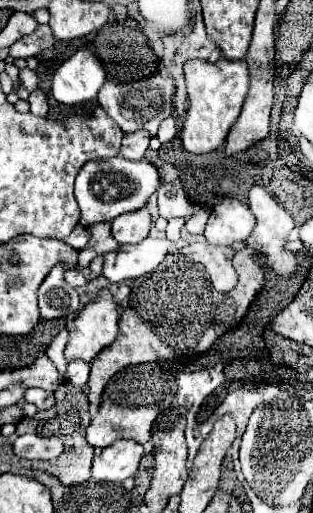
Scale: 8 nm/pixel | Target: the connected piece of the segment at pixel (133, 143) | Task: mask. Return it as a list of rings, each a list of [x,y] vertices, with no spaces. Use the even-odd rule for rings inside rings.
[[[136,131],[136,133],[124,135],[122,147],[120,147],[120,157],[128,159],[128,161],[140,161],[148,149],[148,141],[150,141],[148,131]]]

